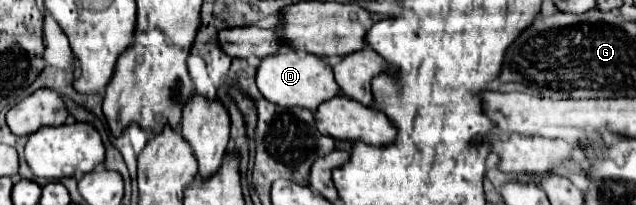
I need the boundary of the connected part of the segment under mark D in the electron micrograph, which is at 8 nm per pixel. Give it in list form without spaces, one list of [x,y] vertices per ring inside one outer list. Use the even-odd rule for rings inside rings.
[[[287,47],[275,55],[261,59],[255,81],[257,81],[261,95],[267,101],[283,105],[283,107],[297,105],[297,107],[305,107],[309,111],[315,111],[321,101],[327,101],[339,93],[339,87],[333,79],[333,71],[329,65],[325,65],[311,53],[301,53],[301,51],[287,49]]]

